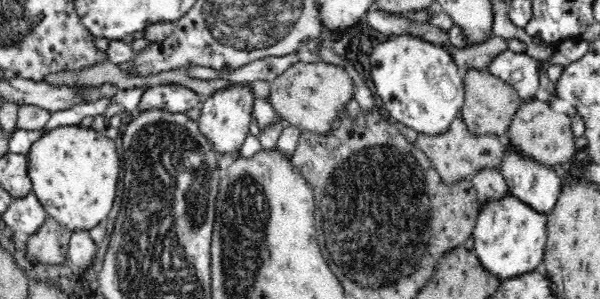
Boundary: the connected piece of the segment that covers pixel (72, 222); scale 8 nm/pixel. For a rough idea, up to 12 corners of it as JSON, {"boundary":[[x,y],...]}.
{"boundary":[[81,124],[25,154],[34,194],[70,232],[115,200],[113,139]]}

